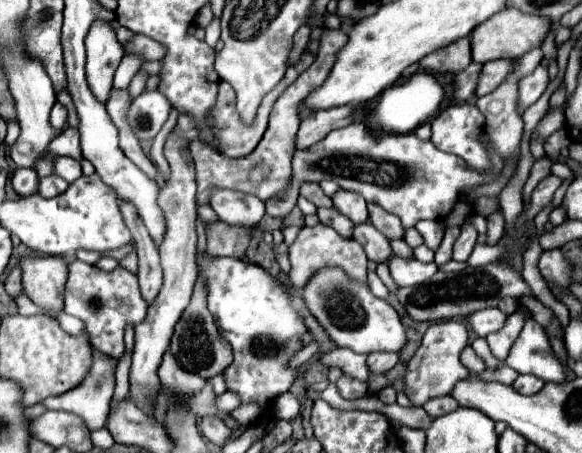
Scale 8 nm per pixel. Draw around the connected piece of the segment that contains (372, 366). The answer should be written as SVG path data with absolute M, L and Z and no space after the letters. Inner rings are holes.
M375 352L375 354L367 356L367 368L369 368L369 372L385 374L385 372L389 372L397 364L397 360L399 360L399 354Z

